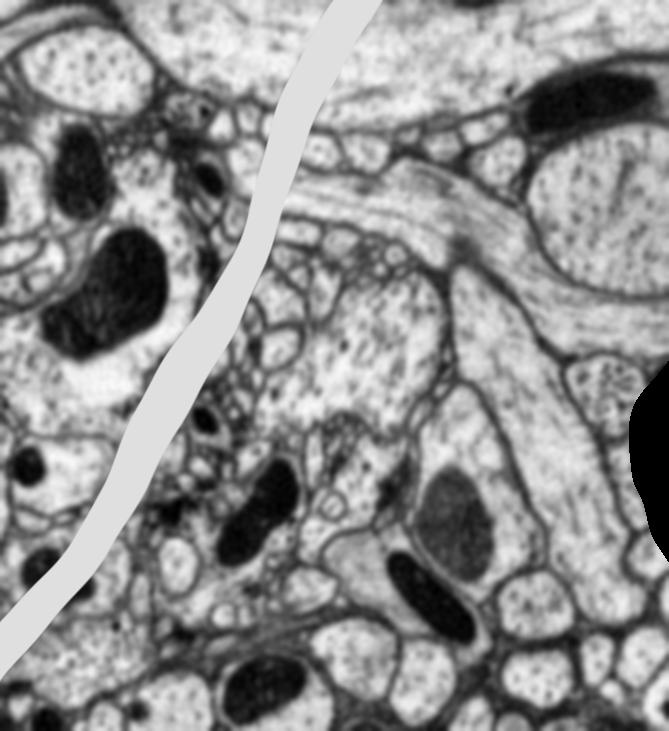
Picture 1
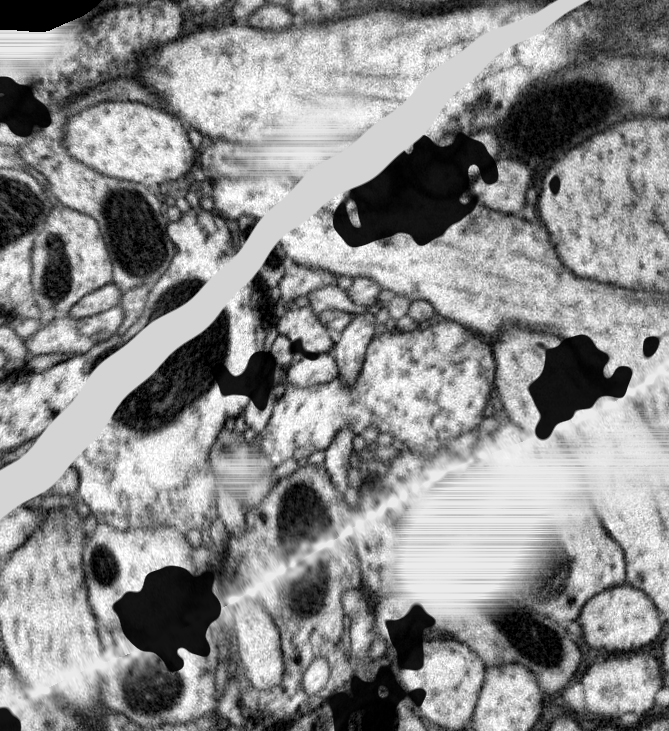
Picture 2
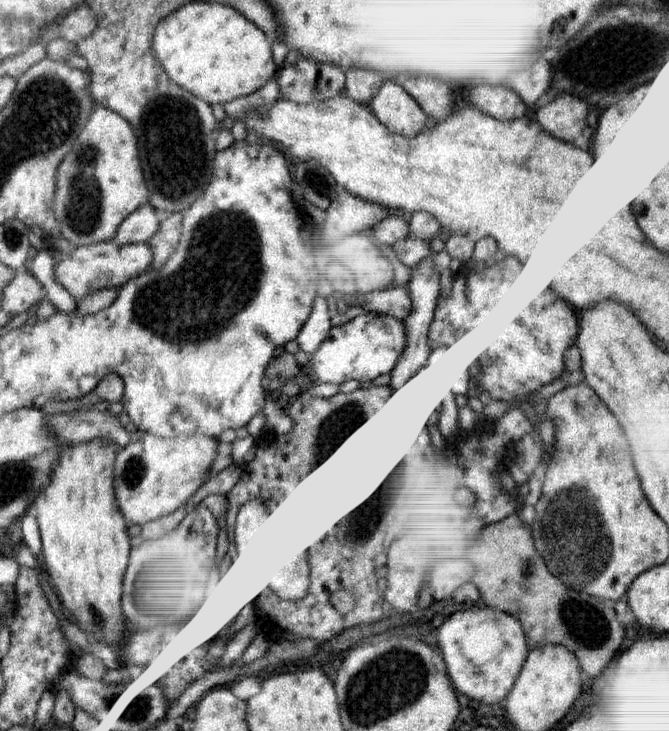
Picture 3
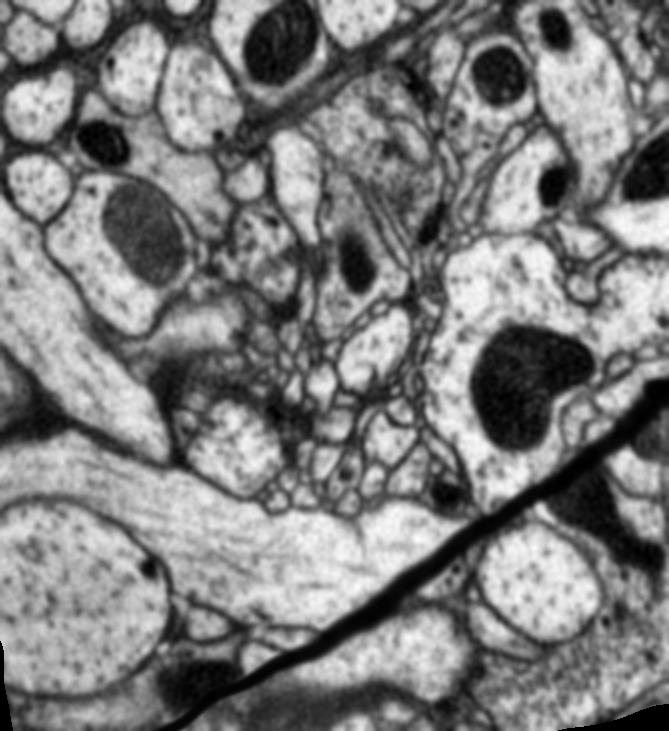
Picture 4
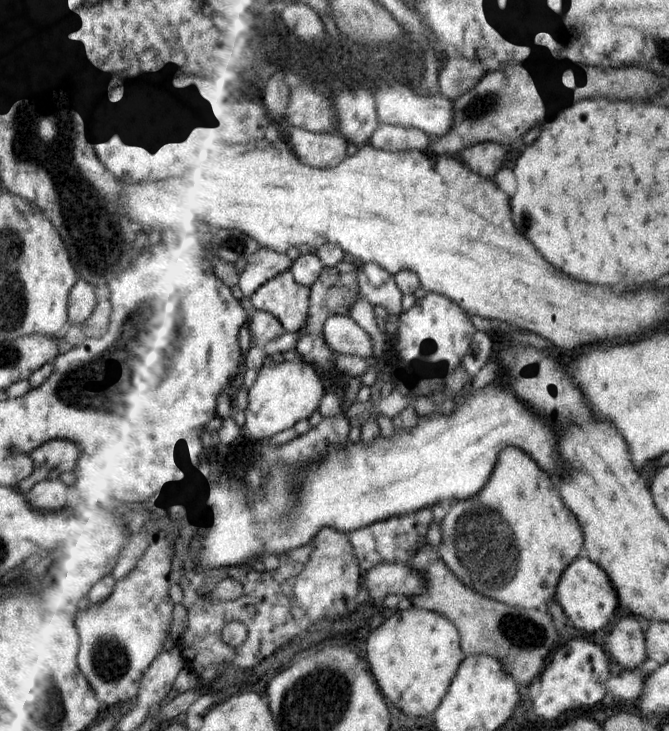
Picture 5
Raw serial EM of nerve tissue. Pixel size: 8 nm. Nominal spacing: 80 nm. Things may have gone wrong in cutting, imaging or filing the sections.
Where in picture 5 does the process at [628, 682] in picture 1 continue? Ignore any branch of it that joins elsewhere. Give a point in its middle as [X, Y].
[663, 642]

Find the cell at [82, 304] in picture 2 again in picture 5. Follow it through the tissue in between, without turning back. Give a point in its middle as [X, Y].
[82, 302]

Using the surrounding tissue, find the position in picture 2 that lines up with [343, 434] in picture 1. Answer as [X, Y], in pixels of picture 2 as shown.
[373, 455]

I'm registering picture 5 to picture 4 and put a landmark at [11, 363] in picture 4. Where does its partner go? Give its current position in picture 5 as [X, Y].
[629, 421]

